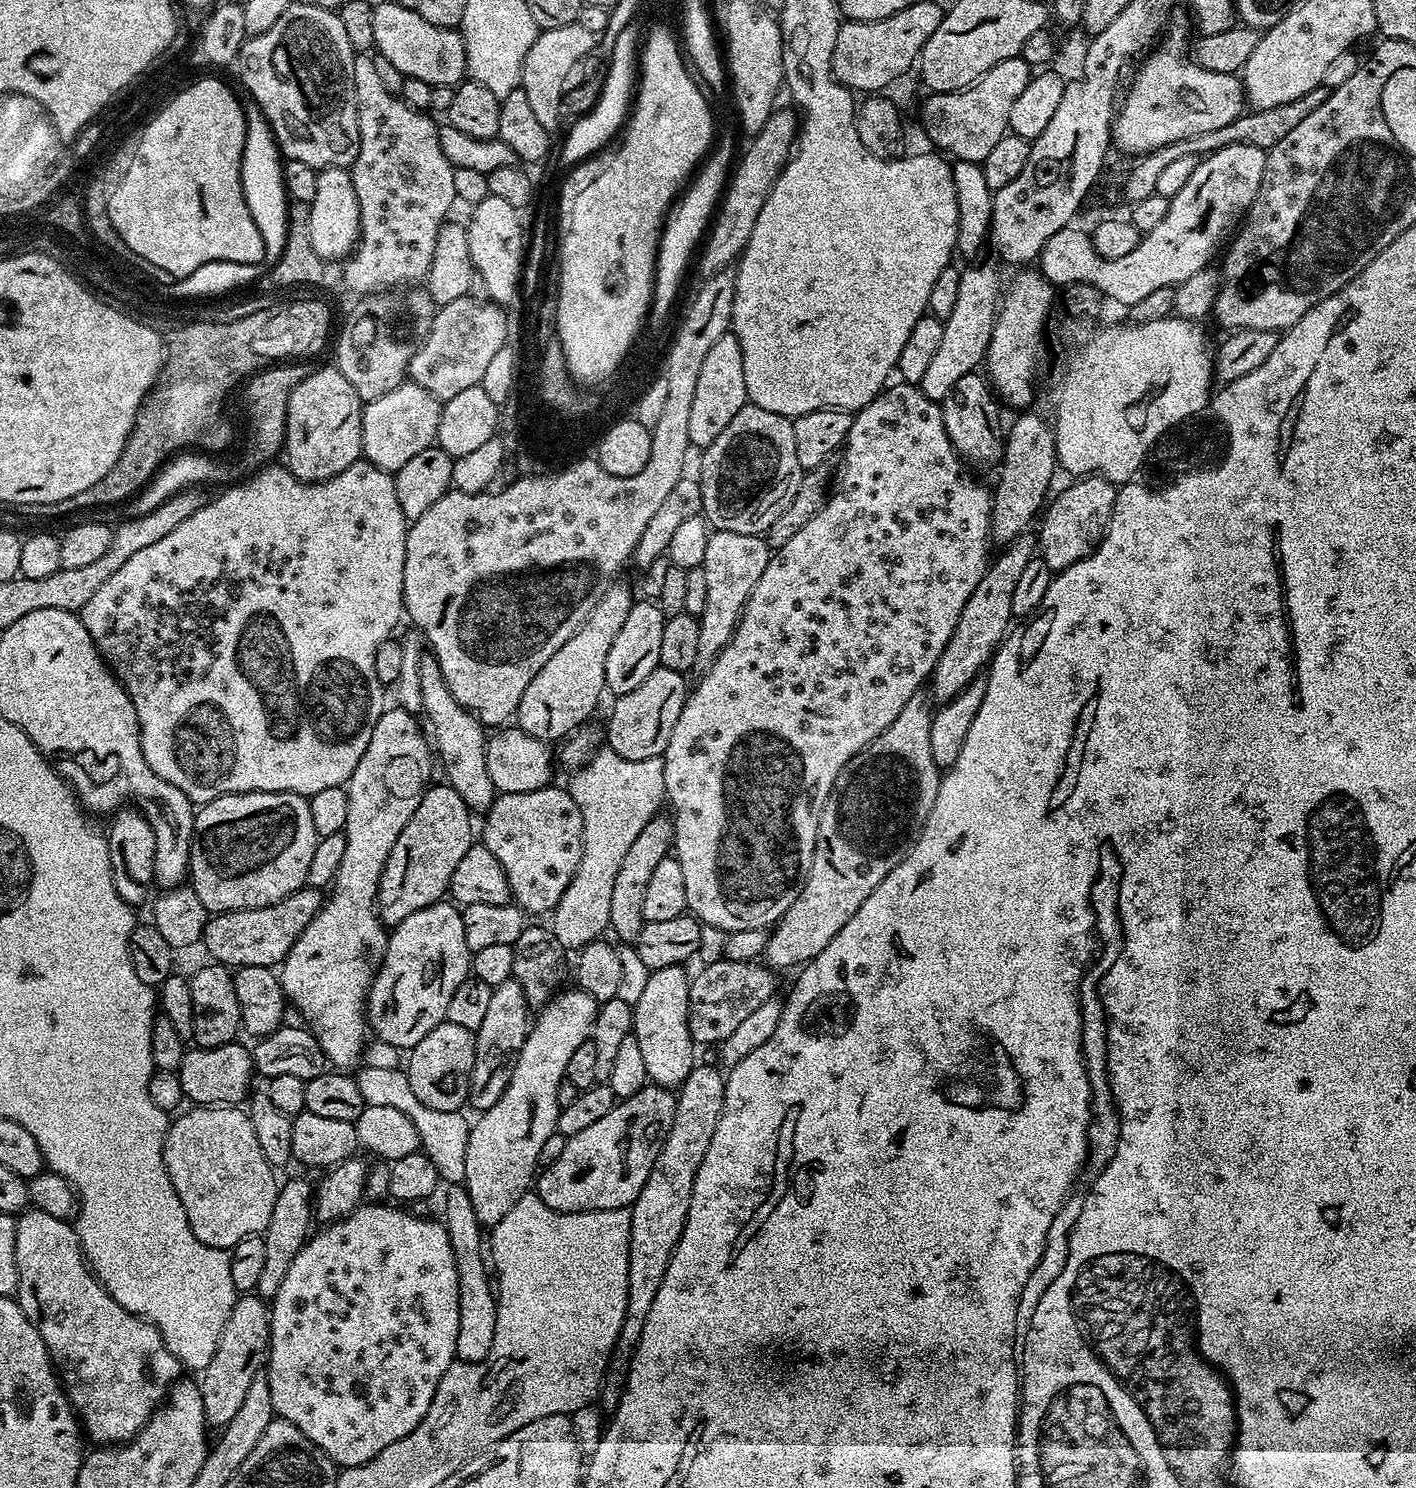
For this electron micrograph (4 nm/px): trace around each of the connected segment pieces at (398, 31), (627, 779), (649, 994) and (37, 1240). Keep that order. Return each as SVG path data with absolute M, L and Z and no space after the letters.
M379 4L372 9L374 14L374 42L375 51L386 62L390 62L395 69L399 70L405 78L426 82L430 85L451 84L459 85L466 76L466 50L464 49L464 38L455 28L443 28L442 26L433 26L426 22L422 14L418 14L415 7L404 4Z
M602 746L571 776L568 789L582 817L582 859L551 913L550 929L565 950L579 950L601 937L610 926L610 897L615 875L630 843L665 803L665 768L663 759L623 759L612 748Z
M681 965L653 969L644 986L640 990L637 1000L633 1003L632 1028L633 1036L641 1047L642 1058L646 1065L649 1081L659 1084L661 1088L679 1089L680 1083L687 1078L694 1066L695 1041L689 1033L689 973L684 972Z
M32 1206L19 1213L15 1221L18 1286L14 1296L26 1318L38 1330L53 1365L58 1369L72 1411L76 1413L87 1439L89 1436L93 1440L93 1445L115 1446L131 1440L160 1407L172 1385L181 1379L180 1360L170 1354L162 1334L153 1324L141 1316L130 1314L110 1298L100 1281L92 1275L80 1248L77 1229L67 1219L59 1220Z

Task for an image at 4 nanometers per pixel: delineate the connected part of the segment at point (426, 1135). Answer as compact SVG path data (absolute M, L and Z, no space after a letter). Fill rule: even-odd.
M388 1064L382 1067L365 1065L357 1071L356 1077L365 1105L382 1106L385 1110L396 1109L404 1116L410 1117L419 1132L422 1150L434 1162L441 1179L454 1186L463 1183L466 1174L466 1147L471 1125L461 1111L436 1111L418 1102L410 1087L407 1073L403 1069L391 1068Z

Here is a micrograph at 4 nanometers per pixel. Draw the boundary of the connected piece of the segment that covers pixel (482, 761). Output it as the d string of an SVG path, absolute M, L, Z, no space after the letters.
M430 654L421 655L418 677L421 683L422 712L423 715L428 715L428 720L432 723L430 740L434 745L439 767L440 764L444 767L443 779L454 790L458 790L458 798L466 802L469 812L483 814L498 795L494 782L490 782L490 770L486 770L485 725L481 724L476 715L463 708L454 698L454 694L450 694L442 678L442 670Z

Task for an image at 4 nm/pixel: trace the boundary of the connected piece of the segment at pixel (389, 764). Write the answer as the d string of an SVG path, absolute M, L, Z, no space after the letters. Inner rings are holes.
M399 706L385 707L378 718L370 734L366 754L358 758L358 766L354 766L354 774L346 785L350 814L346 814L346 826L343 830L346 854L342 854L342 866L338 866L336 879L332 881L330 891L321 903L318 914L312 919L310 926L302 930L294 946L290 946L284 963L278 968L280 989L284 992L287 1003L291 1007L293 1004L304 1015L303 1023L322 1046L329 1065L336 1070L355 1069L364 1055L366 1001L370 996L372 979L380 968L388 945L388 932L385 925L381 924L380 917L376 915L378 882L386 858L390 850L394 850L394 842L398 842L398 834L402 834L406 822L410 822L410 814L418 810L420 795L433 779L431 776L434 760L430 755L430 744L425 733L424 736L420 733L420 724L416 719L413 713Z

